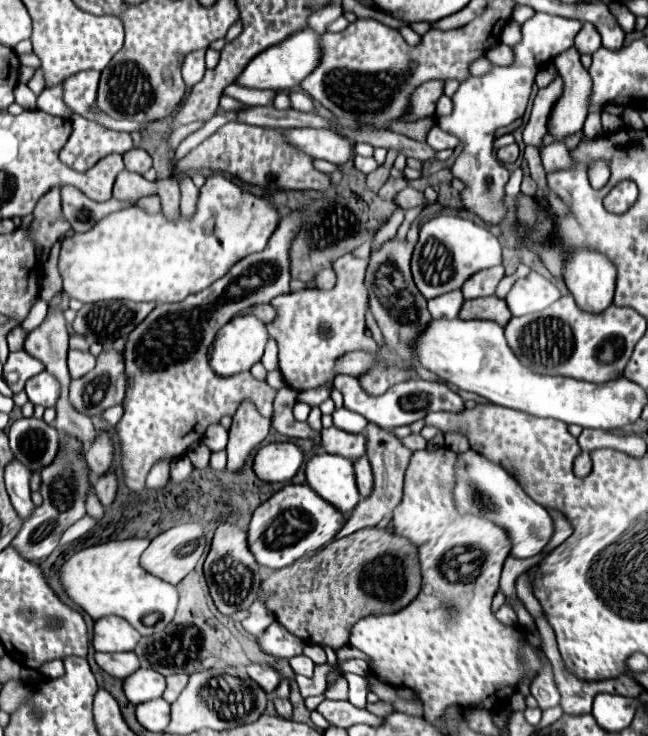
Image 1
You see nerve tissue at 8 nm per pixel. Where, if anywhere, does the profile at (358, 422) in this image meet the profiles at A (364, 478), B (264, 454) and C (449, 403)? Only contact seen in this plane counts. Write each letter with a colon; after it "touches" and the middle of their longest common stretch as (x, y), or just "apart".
A: apart
B: apart
C: touches (356, 413)

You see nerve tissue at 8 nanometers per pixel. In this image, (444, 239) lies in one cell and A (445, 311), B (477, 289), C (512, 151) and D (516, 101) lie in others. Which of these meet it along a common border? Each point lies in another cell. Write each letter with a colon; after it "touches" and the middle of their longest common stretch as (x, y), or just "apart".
A: touches (443, 293)
B: touches (479, 271)
C: apart
D: touches (478, 219)

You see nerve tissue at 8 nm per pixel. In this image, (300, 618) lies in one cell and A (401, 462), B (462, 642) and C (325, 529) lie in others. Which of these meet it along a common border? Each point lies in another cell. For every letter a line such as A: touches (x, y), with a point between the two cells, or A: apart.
A: touches (356, 531)
B: touches (407, 603)
C: touches (302, 557)

